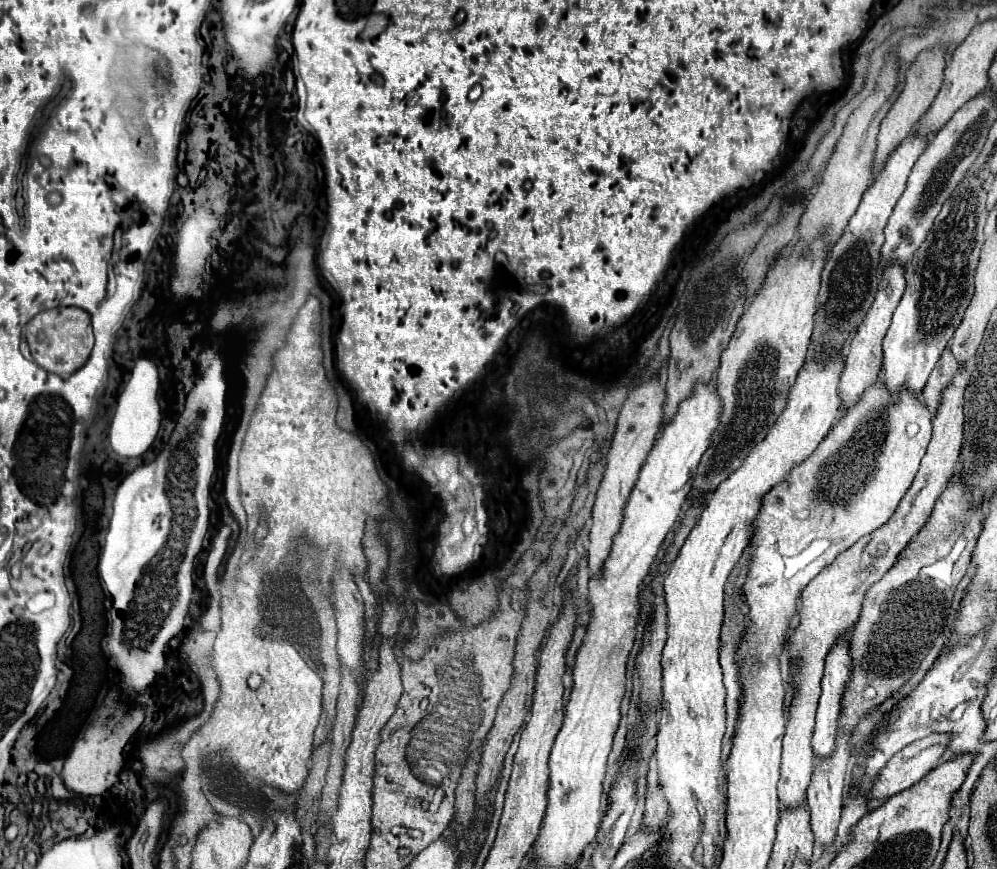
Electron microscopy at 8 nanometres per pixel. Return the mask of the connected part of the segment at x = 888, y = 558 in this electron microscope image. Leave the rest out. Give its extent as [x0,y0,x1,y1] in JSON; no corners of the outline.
[779,366,969,808]

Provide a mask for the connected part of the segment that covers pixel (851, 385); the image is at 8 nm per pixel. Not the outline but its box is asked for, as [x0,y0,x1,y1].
[839,264,905,410]

